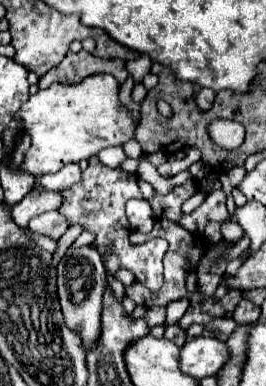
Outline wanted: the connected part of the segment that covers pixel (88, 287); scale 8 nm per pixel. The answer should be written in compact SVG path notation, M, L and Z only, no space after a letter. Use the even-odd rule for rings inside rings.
M70 246L56 268L58 268L58 298L60 298L64 320L70 328L74 328L82 336L84 348L90 350L90 348L94 348L94 344L98 344L102 294L108 284L102 258L100 258L98 250L92 246L82 246L82 248Z

